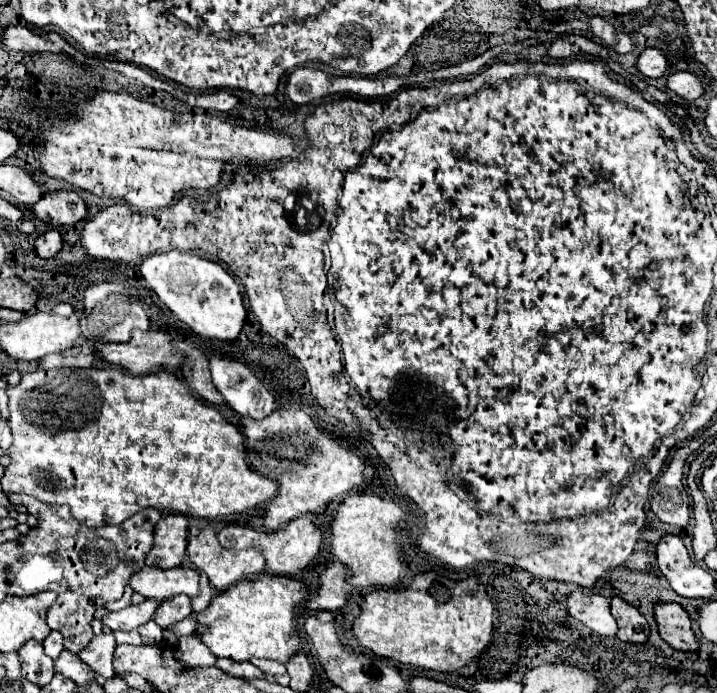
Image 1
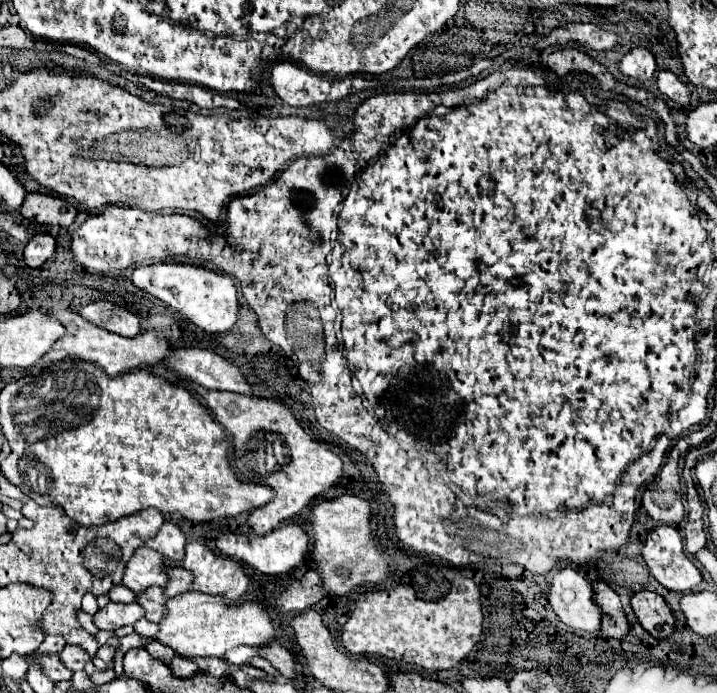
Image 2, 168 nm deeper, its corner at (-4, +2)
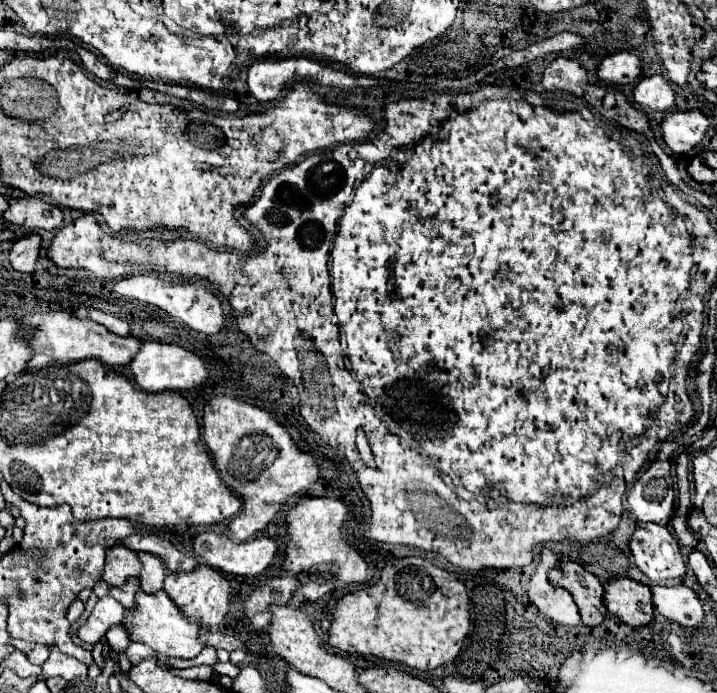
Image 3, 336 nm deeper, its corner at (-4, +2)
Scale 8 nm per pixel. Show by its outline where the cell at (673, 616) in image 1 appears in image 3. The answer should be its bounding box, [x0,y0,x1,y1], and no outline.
[605,578,655,628]

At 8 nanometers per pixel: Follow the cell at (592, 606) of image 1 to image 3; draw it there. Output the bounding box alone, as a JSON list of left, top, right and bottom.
[529,550,581,626]

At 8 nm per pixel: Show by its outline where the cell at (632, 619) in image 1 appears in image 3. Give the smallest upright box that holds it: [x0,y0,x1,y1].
[549,556,607,626]

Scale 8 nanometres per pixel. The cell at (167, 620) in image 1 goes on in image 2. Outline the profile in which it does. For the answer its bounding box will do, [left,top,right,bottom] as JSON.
[135,586,165,622]

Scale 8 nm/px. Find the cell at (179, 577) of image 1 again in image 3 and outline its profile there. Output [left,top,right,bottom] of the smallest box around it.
[103,546,143,586]

